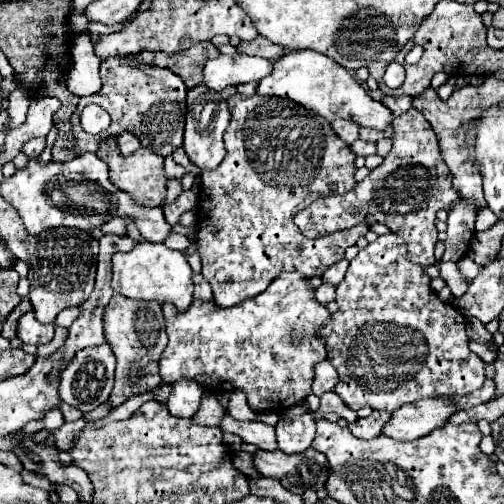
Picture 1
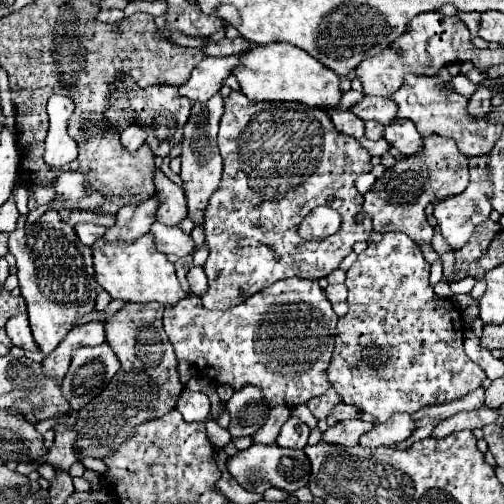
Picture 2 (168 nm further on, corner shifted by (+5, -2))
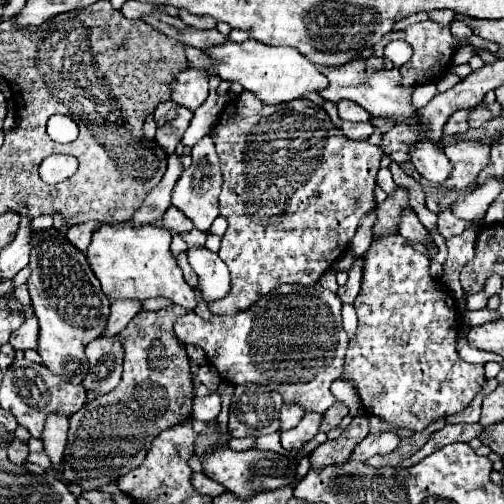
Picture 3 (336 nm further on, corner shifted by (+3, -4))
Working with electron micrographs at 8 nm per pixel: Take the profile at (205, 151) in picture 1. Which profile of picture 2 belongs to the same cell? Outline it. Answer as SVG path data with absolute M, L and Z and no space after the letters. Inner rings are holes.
M213 95L205 103L193 103L191 117L183 129L183 141L181 141L181 179L185 181L185 195L187 195L187 211L189 219L195 225L203 223L203 211L207 207L207 201L211 193L219 187L221 181L221 155L217 149L217 127L219 119L223 115L223 99L221 95Z

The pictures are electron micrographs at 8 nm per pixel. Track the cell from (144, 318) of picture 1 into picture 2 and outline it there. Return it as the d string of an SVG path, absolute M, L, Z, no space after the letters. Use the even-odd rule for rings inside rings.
M127 303L113 317L109 317L105 321L107 345L115 351L115 355L121 363L121 369L119 369L119 373L115 373L115 377L111 379L111 383L105 387L105 391L99 397L95 401L91 401L89 405L85 405L77 413L79 421L75 425L75 431L79 433L79 437L77 437L75 445L81 449L83 455L89 455L95 459L105 457L109 451L117 449L127 437L133 435L135 425L155 419L155 417L163 417L165 413L169 413L175 407L183 385L179 383L173 345L167 339L161 317L163 317L163 305L159 305L159 303Z

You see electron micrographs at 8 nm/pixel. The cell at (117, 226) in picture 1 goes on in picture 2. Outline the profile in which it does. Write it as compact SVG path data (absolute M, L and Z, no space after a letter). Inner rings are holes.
M83 223L83 225L75 225L75 233L79 235L79 239L81 239L85 245L91 247L99 237L103 237L105 227L93 225L93 223Z

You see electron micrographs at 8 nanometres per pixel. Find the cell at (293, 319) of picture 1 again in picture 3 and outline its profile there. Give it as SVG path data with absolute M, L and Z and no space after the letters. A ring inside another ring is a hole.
M319 283L279 285L237 315L215 315L205 321L189 311L175 323L175 333L185 345L199 345L225 381L267 385L281 393L283 401L325 413L333 405L329 385L341 375L349 343L341 323L341 305L341 299Z

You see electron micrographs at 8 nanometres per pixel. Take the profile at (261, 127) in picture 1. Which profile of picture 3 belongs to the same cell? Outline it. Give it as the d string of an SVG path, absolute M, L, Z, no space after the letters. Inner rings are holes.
M243 91L223 107L211 137L223 175L219 211L229 221L219 257L229 267L233 285L225 299L209 305L213 315L235 315L245 311L261 295L267 295L283 283L317 283L347 251L361 217L375 209L373 189L383 157L381 147L343 137L325 109L311 101L295 99L279 105L265 105L249 91Z

